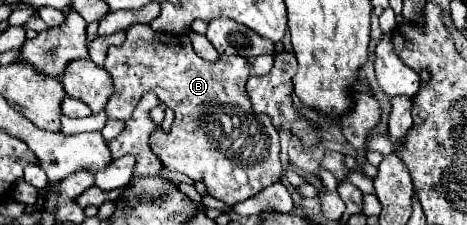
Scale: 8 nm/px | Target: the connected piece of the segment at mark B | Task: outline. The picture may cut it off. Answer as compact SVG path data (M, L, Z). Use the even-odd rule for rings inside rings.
M136 23L126 31L122 45L108 49L104 67L114 81L114 93L108 99L106 115L108 119L126 123L142 95L148 91L156 93L176 117L168 135L162 131L154 133L150 149L166 169L202 181L208 195L226 205L234 205L274 185L282 177L278 131L268 115L260 117L252 111L246 93L246 81L252 75L268 73L272 63L272 55L260 55L256 59L220 55L216 63L208 63L192 51L188 35L164 35L152 31L150 25ZM240 155L246 155L250 165L242 161Z

